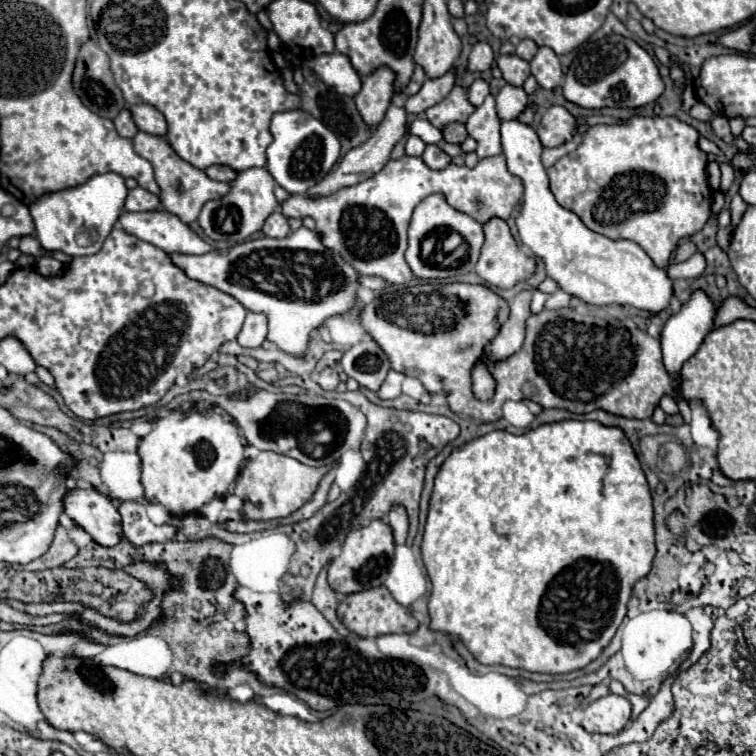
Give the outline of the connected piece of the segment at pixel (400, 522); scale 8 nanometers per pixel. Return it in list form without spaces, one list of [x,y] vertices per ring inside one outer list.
[[[400,505],[392,507],[392,511],[390,511],[386,521],[394,531],[394,543],[402,545],[406,541],[406,535],[408,535],[408,515],[406,515],[404,507],[400,507]]]

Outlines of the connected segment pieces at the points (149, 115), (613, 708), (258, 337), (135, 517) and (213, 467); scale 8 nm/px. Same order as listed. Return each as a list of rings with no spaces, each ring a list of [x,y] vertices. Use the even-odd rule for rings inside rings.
[[[142,103],[142,105],[130,107],[130,111],[132,111],[134,123],[138,125],[140,131],[156,135],[156,137],[164,137],[166,135],[168,123],[166,123],[166,117],[158,109],[154,109],[152,105]]]
[[[606,695],[596,699],[584,709],[582,727],[588,733],[618,733],[630,721],[632,705],[626,697],[620,695]]]
[[[248,311],[242,331],[238,333],[238,343],[242,347],[260,347],[268,333],[268,317],[264,313]]]
[[[122,503],[120,515],[126,539],[138,547],[154,541],[170,541],[178,531],[174,525],[154,525],[146,515],[146,507],[140,503]]]
[[[176,409],[168,417],[154,421],[152,431],[138,443],[138,455],[142,459],[142,485],[146,499],[168,507],[174,515],[184,515],[194,513],[204,503],[210,503],[212,499],[222,499],[230,493],[238,477],[240,463],[244,461],[244,445],[236,423],[224,421],[222,415],[212,410],[204,413],[184,413],[182,409]]]

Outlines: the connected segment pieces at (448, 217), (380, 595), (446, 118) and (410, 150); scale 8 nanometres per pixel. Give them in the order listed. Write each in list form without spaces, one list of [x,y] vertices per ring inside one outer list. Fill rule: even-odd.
[[[430,195],[430,197],[426,197],[426,199],[416,207],[416,211],[414,211],[414,215],[412,215],[410,229],[408,229],[406,263],[410,265],[412,273],[414,273],[416,277],[420,277],[420,279],[434,279],[434,277],[436,277],[436,265],[432,265],[432,263],[428,263],[428,261],[422,259],[422,239],[426,239],[432,231],[436,231],[436,229],[440,229],[440,227],[448,227],[448,229],[460,233],[462,239],[464,239],[464,241],[468,243],[468,247],[470,247],[470,249],[468,249],[468,261],[460,267],[460,273],[470,273],[470,271],[474,271],[474,265],[476,265],[476,261],[478,261],[480,249],[482,249],[482,245],[484,245],[484,229],[482,229],[482,225],[476,223],[470,215],[466,215],[466,213],[462,213],[462,211],[450,207],[442,195]]]
[[[384,585],[348,595],[346,601],[338,605],[338,617],[348,631],[360,637],[380,637],[388,633],[412,633],[418,627],[418,621],[412,617],[412,613],[400,603],[396,603],[394,597],[388,593],[388,589],[384,589]]]
[[[454,85],[452,91],[434,107],[430,107],[424,117],[438,129],[442,129],[444,125],[452,123],[452,121],[460,121],[466,123],[466,119],[472,115],[474,107],[468,103],[468,93],[464,87]]]
[[[410,135],[408,141],[406,141],[406,153],[408,153],[408,155],[420,157],[420,155],[424,153],[424,147],[426,147],[426,143],[424,143],[420,137],[416,137],[416,135]]]

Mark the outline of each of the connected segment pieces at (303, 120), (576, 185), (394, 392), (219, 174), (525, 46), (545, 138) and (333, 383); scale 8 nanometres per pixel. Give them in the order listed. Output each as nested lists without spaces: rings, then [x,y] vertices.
[[[302,109],[276,113],[272,117],[270,131],[274,141],[266,149],[266,169],[274,181],[288,193],[306,193],[318,179],[322,179],[340,157],[340,141],[318,119],[312,119]]]
[[[630,117],[630,119],[626,119],[626,121],[622,121],[622,123],[616,123],[616,125],[592,125],[592,127],[588,127],[588,131],[584,133],[582,143],[580,143],[572,153],[564,155],[560,161],[556,161],[556,163],[548,169],[550,189],[552,189],[554,197],[556,197],[556,201],[558,201],[562,207],[574,211],[574,213],[582,219],[582,223],[584,223],[588,229],[592,229],[592,231],[596,231],[596,233],[600,233],[600,235],[606,235],[606,237],[610,237],[610,239],[630,239],[630,241],[638,243],[638,245],[652,257],[652,261],[654,261],[658,267],[668,267],[670,255],[672,255],[672,251],[676,249],[678,239],[692,237],[694,233],[698,233],[698,231],[706,225],[706,221],[710,219],[710,215],[712,215],[712,209],[710,209],[710,207],[712,207],[712,195],[714,195],[714,191],[712,191],[712,187],[710,187],[710,183],[708,183],[708,175],[706,175],[708,157],[706,157],[706,153],[698,147],[698,139],[700,139],[700,133],[698,133],[692,125],[688,125],[688,123],[684,123],[684,121],[676,119],[676,117]]]
[[[392,369],[392,371],[388,373],[386,381],[382,383],[382,387],[376,391],[376,395],[378,395],[380,399],[394,399],[394,397],[398,397],[398,395],[402,393],[402,391],[400,391],[402,379],[404,379],[404,375]]]
[[[210,165],[208,169],[204,169],[204,173],[210,177],[210,179],[216,179],[216,181],[232,181],[236,177],[236,171],[226,167],[226,165]]]
[[[524,39],[524,41],[520,41],[516,45],[516,55],[522,57],[524,61],[532,61],[532,57],[536,55],[536,51],[538,51],[538,45],[532,39]]]
[[[560,105],[550,107],[536,127],[536,133],[544,147],[558,147],[572,139],[576,129],[576,119]]]
[[[326,367],[326,369],[322,369],[320,373],[318,373],[318,385],[322,387],[322,389],[328,389],[328,391],[334,391],[336,387],[338,387],[338,383],[340,383],[340,379],[338,379],[338,369],[334,369],[334,367]]]

